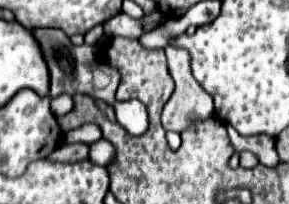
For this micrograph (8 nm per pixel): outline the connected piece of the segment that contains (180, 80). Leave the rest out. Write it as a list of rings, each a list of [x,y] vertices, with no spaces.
[[[165,52],[165,56],[175,90],[163,108],[161,124],[165,130],[181,132],[191,120],[213,116],[213,100],[191,76],[187,52]]]

